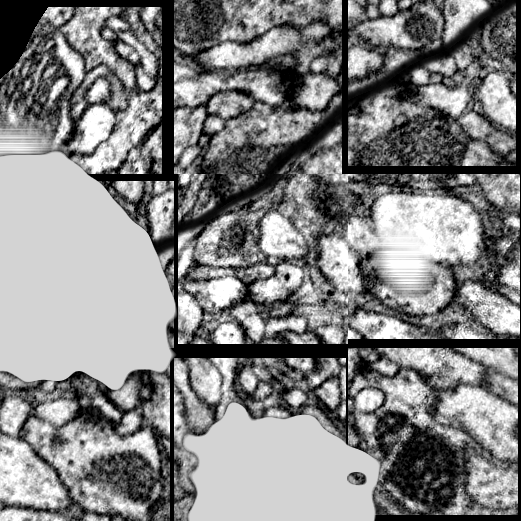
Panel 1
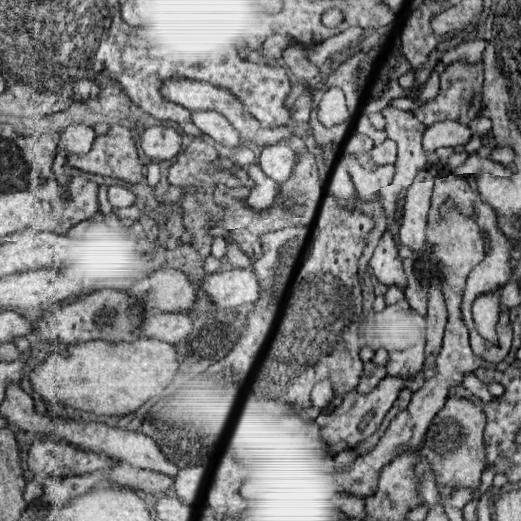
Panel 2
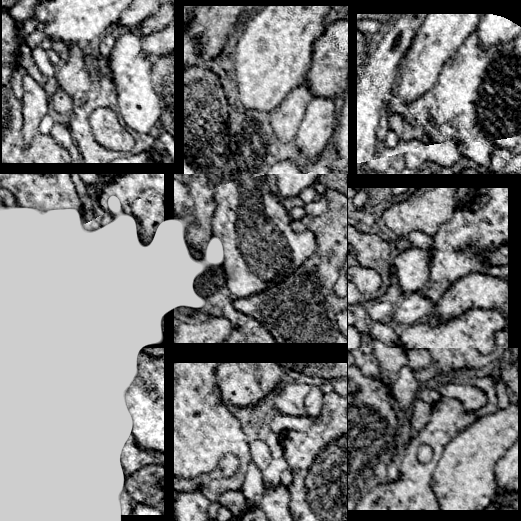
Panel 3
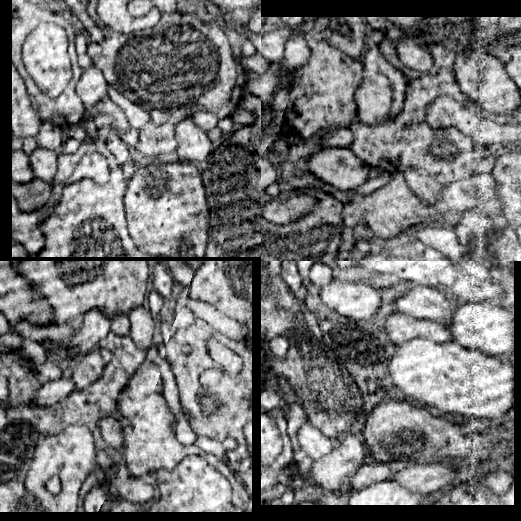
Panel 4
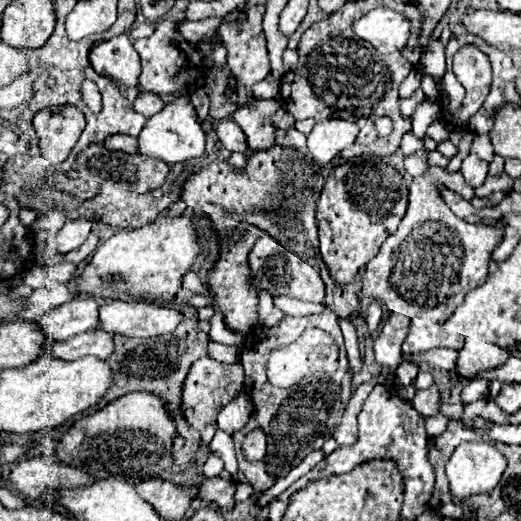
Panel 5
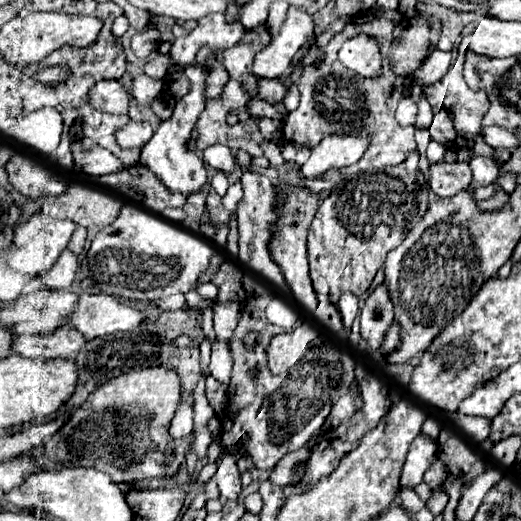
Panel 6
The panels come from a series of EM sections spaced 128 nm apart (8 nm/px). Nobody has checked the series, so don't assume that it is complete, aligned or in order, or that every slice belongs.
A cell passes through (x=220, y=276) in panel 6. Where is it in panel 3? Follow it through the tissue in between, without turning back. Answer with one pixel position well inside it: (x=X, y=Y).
(x=298, y=313)

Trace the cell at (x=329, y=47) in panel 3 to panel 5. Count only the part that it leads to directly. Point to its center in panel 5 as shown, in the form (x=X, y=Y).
(x=17, y=344)

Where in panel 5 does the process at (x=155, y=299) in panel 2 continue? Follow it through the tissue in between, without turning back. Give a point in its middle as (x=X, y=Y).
(x=79, y=315)

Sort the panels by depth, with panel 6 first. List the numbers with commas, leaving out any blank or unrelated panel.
6, 5, 4, 3, 2, 1

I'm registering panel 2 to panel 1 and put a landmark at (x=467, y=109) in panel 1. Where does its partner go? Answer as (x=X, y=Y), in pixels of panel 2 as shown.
(x=166, y=491)

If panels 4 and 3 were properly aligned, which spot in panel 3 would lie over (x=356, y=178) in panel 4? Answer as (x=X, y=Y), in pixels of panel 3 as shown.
(x=407, y=257)

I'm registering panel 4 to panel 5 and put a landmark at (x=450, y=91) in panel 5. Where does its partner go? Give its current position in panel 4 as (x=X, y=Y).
(x=74, y=81)

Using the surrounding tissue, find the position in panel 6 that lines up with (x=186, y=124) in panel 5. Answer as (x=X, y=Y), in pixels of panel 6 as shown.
(x=184, y=151)

